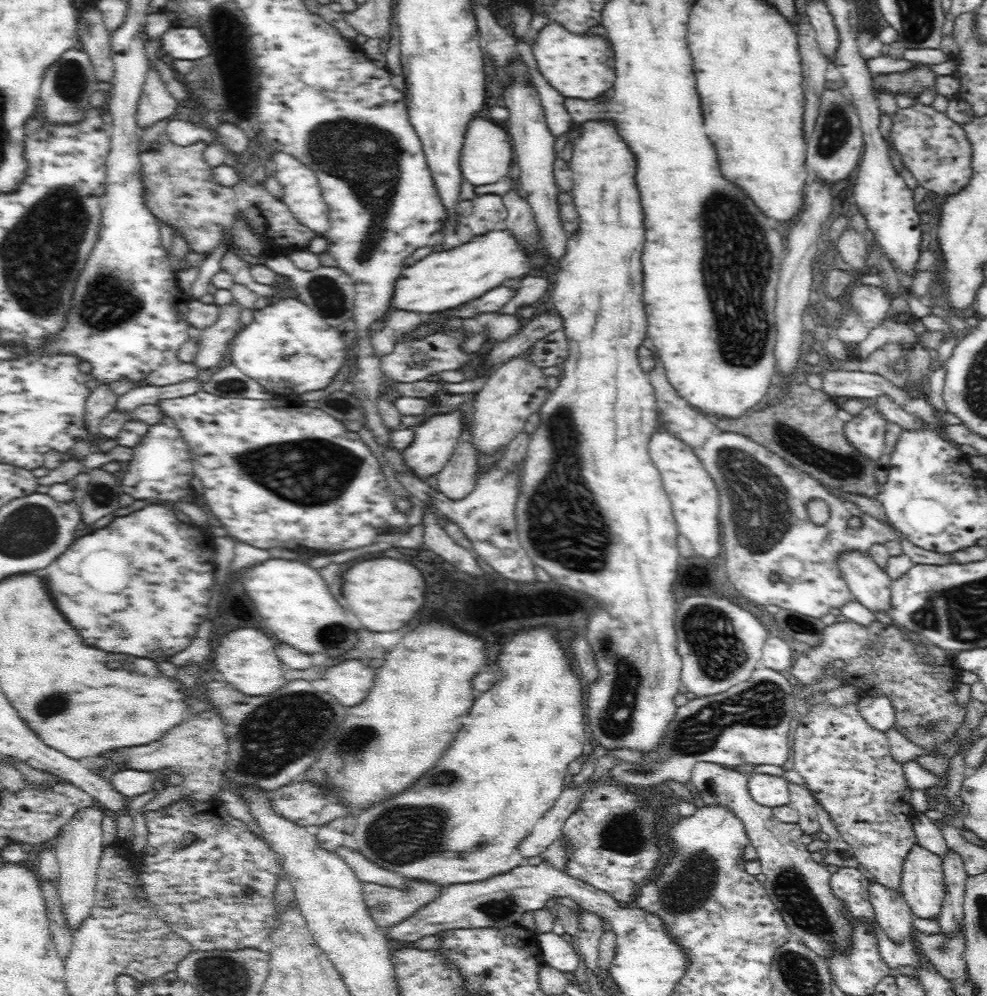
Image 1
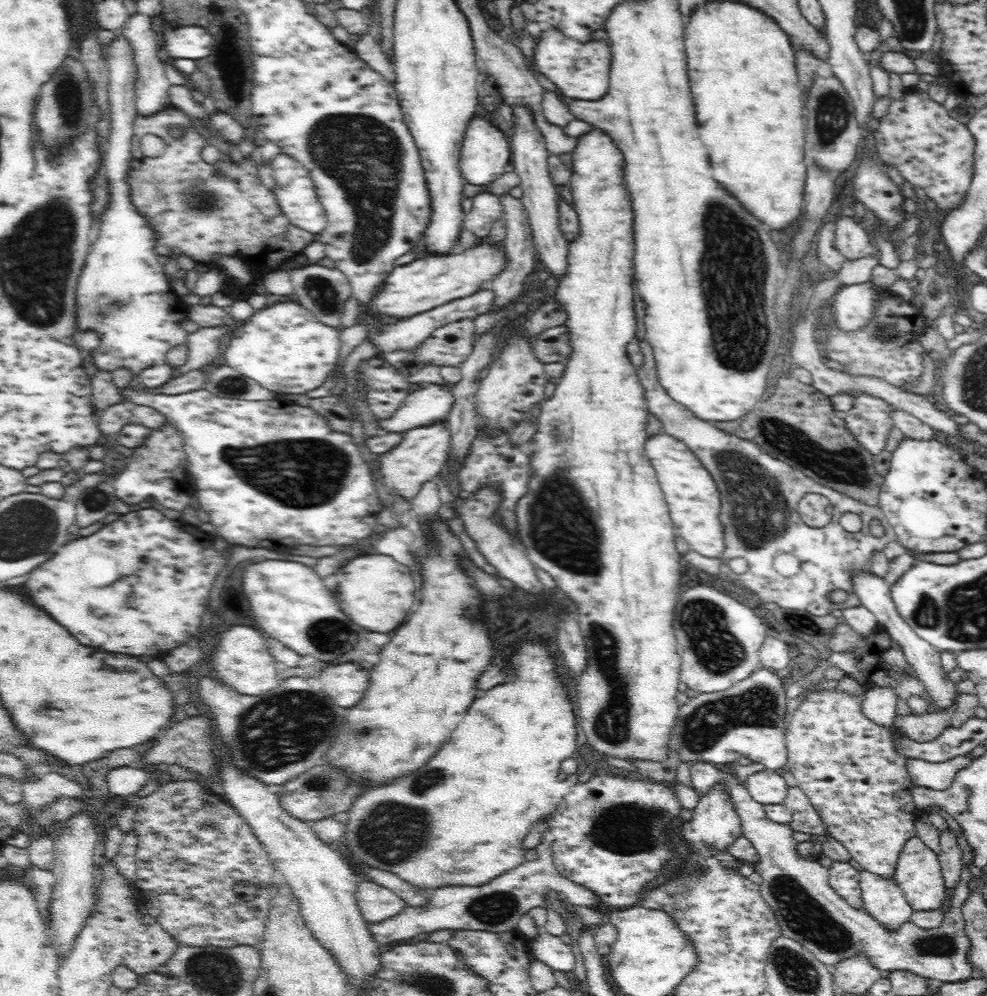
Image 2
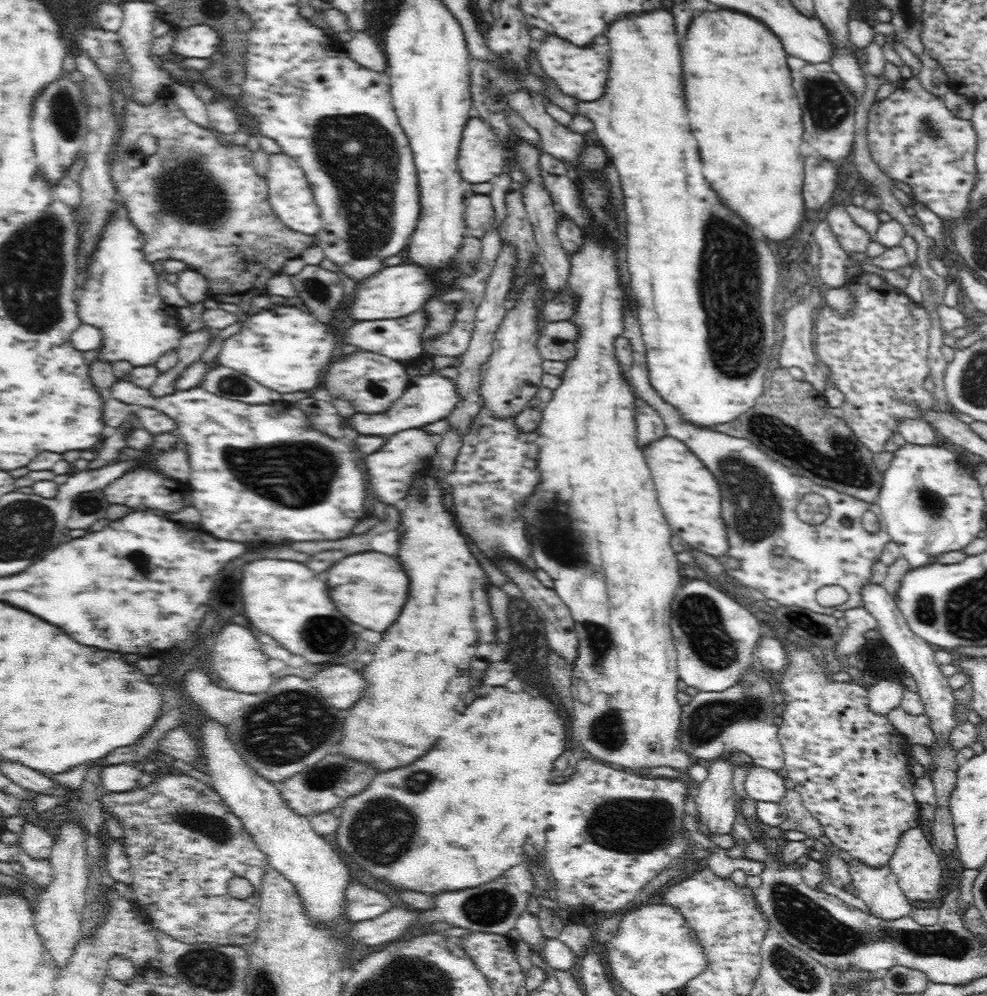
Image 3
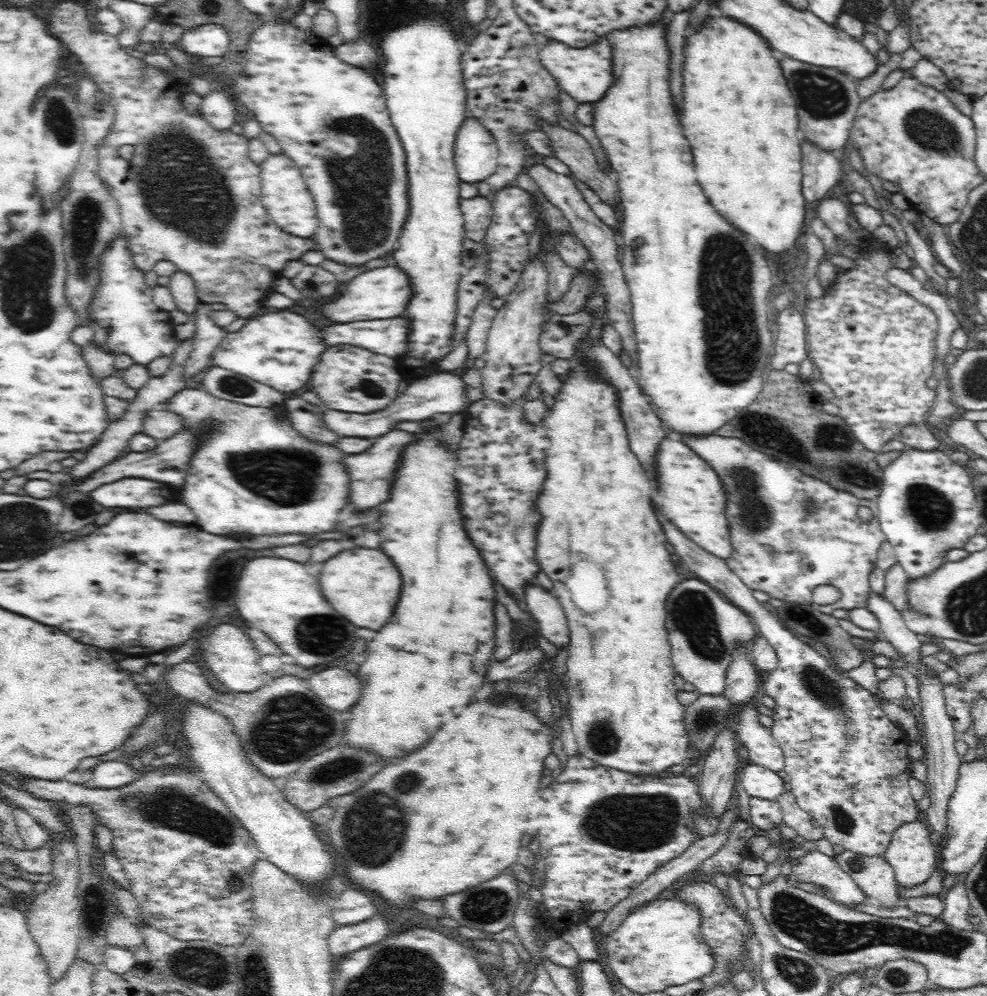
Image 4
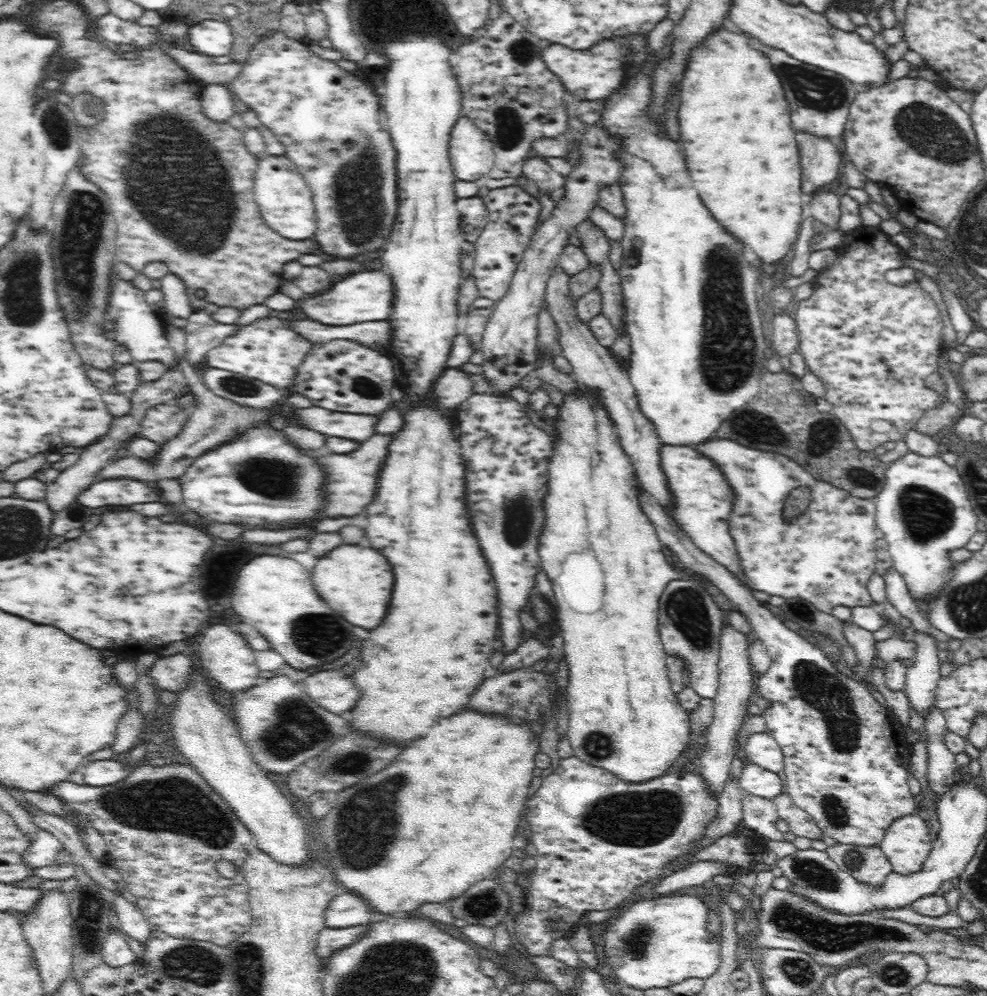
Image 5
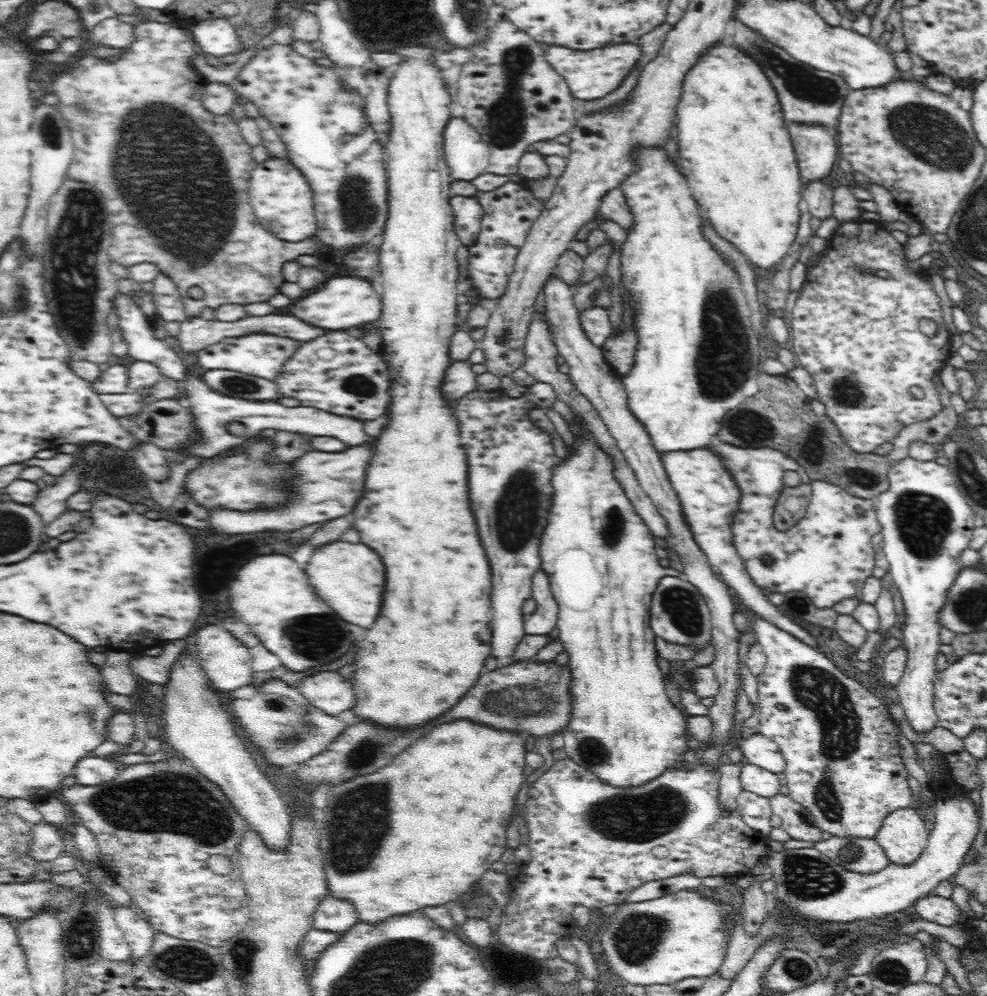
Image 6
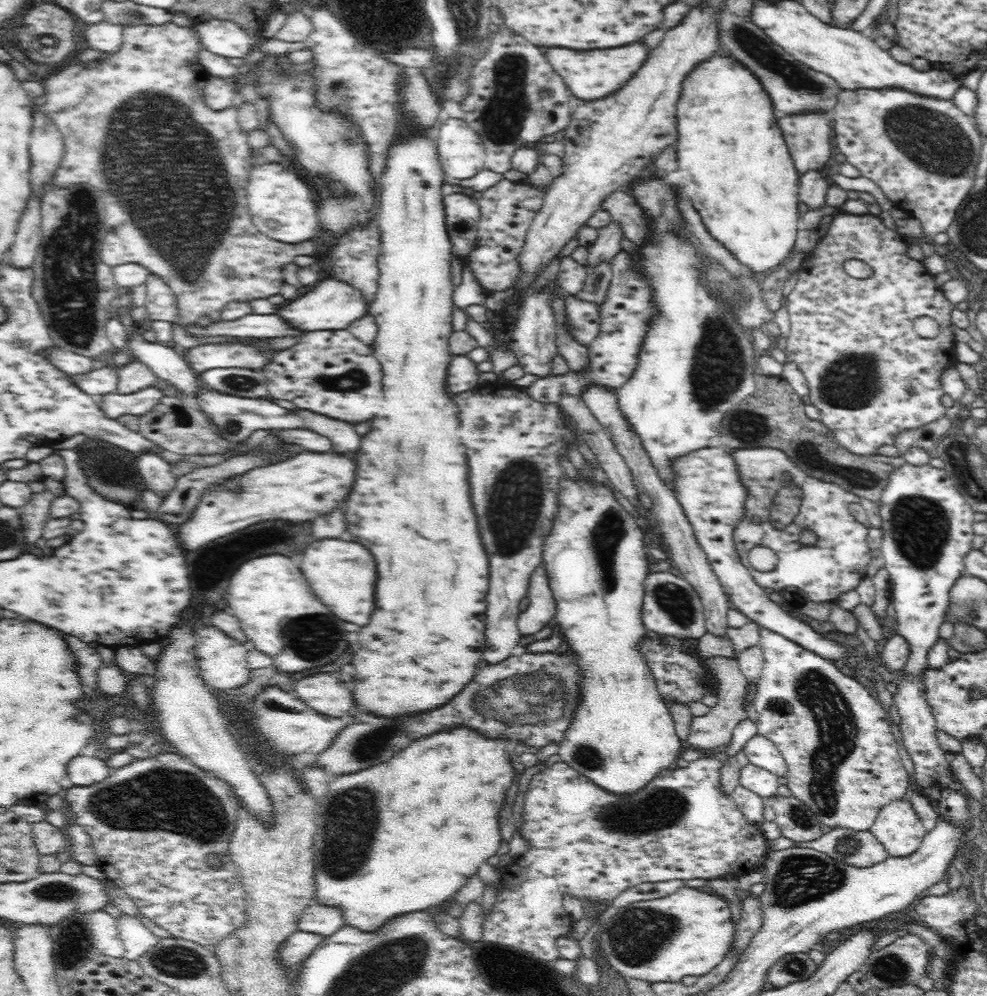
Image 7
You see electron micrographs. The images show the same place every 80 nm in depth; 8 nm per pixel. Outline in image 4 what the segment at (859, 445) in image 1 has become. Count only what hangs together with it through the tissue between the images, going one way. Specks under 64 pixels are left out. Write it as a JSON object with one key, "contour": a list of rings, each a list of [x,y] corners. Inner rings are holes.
{"contour":[[[870,242],[866,246],[866,254],[870,256],[868,260],[858,260],[856,268],[852,270],[846,270],[842,272],[835,285],[826,292],[824,298],[818,298],[818,300],[810,300],[806,304],[806,308],[803,309],[803,322],[805,323],[805,342],[807,342],[807,354],[810,354],[810,358],[814,360],[814,364],[818,366],[820,370],[820,376],[822,381],[826,382],[834,394],[836,394],[836,400],[834,404],[838,405],[839,417],[844,419],[844,422],[850,428],[852,435],[854,435],[861,444],[869,451],[878,453],[886,442],[890,442],[893,438],[899,438],[901,431],[909,424],[916,424],[925,422],[926,415],[931,407],[935,403],[935,389],[930,390],[930,387],[926,388],[926,380],[931,378],[934,372],[934,356],[936,356],[937,348],[934,348],[934,338],[936,338],[936,332],[938,332],[938,321],[934,311],[928,308],[928,306],[922,306],[922,303],[918,300],[914,300],[910,294],[906,294],[902,289],[896,286],[891,286],[886,280],[885,273],[892,268],[890,263],[890,257],[888,252],[891,248],[881,242]]]}

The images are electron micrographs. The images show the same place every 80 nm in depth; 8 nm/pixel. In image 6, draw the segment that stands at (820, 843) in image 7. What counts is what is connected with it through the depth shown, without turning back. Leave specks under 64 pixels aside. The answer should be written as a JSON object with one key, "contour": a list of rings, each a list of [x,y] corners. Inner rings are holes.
{"contour":[[[831,836],[828,840],[818,841],[815,849],[822,854],[829,856],[834,862],[842,866],[843,869],[857,873],[876,873],[887,867],[889,858],[886,856],[884,849],[874,839],[864,839],[864,837],[840,837]]]}

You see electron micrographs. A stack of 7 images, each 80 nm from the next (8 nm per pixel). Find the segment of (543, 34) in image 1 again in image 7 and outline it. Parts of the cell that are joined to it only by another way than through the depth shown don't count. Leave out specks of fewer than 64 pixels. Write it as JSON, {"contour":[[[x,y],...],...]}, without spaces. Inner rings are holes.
{"contour":[[[628,44],[622,48],[606,48],[606,50],[566,50],[560,47],[547,47],[545,57],[554,71],[560,75],[574,96],[575,102],[598,100],[616,92],[626,80],[632,78],[648,58],[648,50],[644,44]]]}

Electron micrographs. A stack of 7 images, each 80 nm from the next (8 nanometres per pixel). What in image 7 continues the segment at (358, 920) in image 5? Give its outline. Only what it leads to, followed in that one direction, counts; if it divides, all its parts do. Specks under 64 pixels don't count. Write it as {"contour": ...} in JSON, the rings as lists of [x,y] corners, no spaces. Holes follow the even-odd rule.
{"contour":[[[314,902],[301,914],[298,928],[300,931],[313,932],[327,937],[338,932],[346,924],[340,907]]]}

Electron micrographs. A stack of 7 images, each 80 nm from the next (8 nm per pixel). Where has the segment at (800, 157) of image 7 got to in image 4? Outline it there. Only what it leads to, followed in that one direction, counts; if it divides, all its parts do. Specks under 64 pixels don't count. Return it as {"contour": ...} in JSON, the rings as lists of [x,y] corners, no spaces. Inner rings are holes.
{"contour":[[[810,141],[802,144],[803,198],[813,207],[845,177],[847,166]]]}

